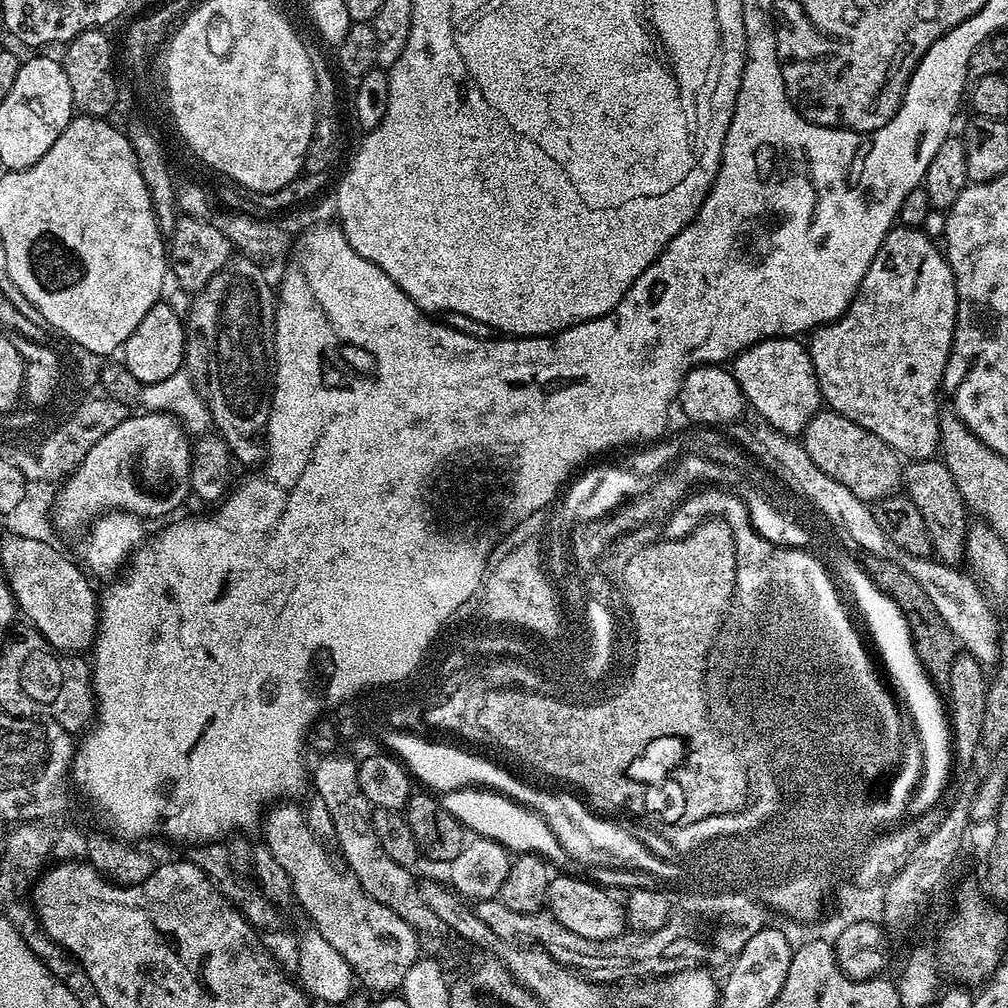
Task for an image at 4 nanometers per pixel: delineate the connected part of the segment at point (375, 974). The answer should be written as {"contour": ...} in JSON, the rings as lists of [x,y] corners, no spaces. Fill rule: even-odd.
{"contour":[[[296,802],[273,803],[262,817],[263,828],[262,844],[290,876],[295,903],[304,907],[312,919],[311,927],[342,954],[360,984],[380,992],[376,994],[395,993],[406,978],[406,970],[418,959],[416,951],[422,948],[415,927],[391,906],[365,892],[347,867],[332,861]]]}

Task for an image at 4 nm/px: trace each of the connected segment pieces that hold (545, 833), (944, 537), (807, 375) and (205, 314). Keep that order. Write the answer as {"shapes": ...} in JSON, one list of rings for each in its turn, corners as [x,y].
{"shapes":[[[[473,786],[447,792],[440,801],[465,829],[483,839],[499,842],[511,853],[535,854],[554,866],[569,863],[568,853],[563,850],[543,816],[501,793]]],[[[933,458],[905,463],[902,468],[902,488],[914,502],[914,506],[918,506],[918,514],[922,514],[922,522],[926,522],[935,559],[953,566],[963,565],[968,547],[970,512],[965,507],[962,494],[954,484],[954,478],[944,465],[943,459]]],[[[796,338],[761,340],[731,361],[732,377],[742,390],[747,407],[768,423],[773,432],[796,438],[822,408],[820,383],[814,370],[812,353]]],[[[232,258],[224,268],[218,270],[203,289],[191,297],[191,311],[186,317],[186,351],[184,362],[189,378],[192,379],[197,393],[204,400],[218,436],[227,444],[228,451],[234,457],[235,463],[259,465],[266,456],[266,444],[262,439],[262,433],[268,426],[268,415],[272,409],[272,385],[274,383],[274,361],[276,359],[276,306],[277,297],[274,295],[274,288],[268,285],[264,272],[259,268],[257,261],[252,258]]]]}

